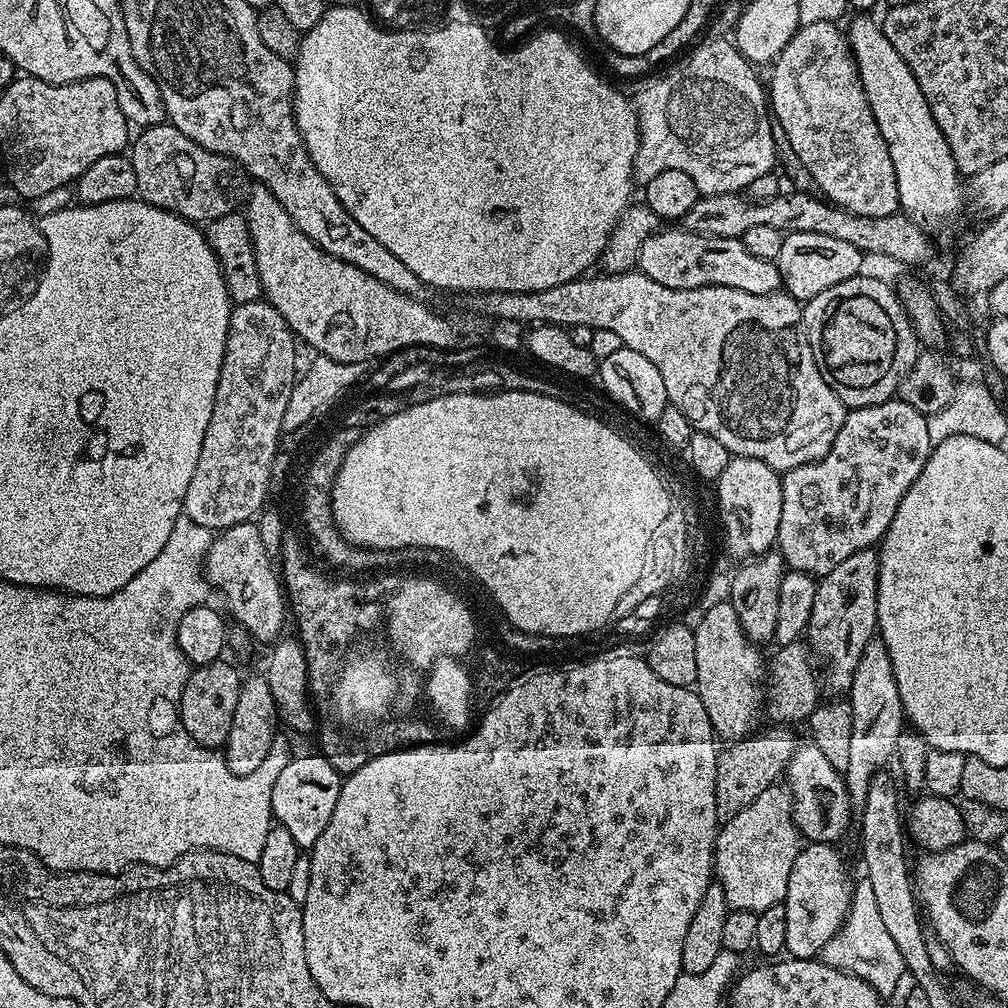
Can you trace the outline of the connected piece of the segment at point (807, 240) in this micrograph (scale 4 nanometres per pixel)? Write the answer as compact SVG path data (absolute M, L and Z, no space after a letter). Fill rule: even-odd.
M813 232L787 233L781 252L775 258L776 265L780 268L783 291L801 302L814 298L814 294L822 294L822 290L830 290L830 286L838 286L838 282L846 282L861 275L863 268L860 267L864 260L865 253L860 252L858 246L850 246L850 242Z

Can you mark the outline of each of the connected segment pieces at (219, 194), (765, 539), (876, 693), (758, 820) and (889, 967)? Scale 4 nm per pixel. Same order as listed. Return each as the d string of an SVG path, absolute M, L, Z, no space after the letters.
M171 122L145 128L139 135L130 144L137 179L135 195L139 199L193 222L207 222L237 211L242 200L241 173L227 156L206 150L198 146L198 142L190 142Z
M732 456L726 470L722 470L719 480L715 481L716 508L720 511L720 524L724 527L724 540L728 543L728 552L739 558L761 556L777 543L780 535L780 519L782 518L782 476L766 462L758 458Z
M879 638L866 645L858 666L854 669L853 682L846 699L854 714L854 731L850 737L850 766L846 766L843 778L853 805L863 805L870 790L870 782L885 767L887 760L896 755L898 738L906 730L906 717L902 698L898 694L898 682L894 682L894 666L890 666L890 654Z
M783 783L772 784L746 810L734 814L734 818L723 821L716 834L716 846L712 850L715 883L722 886L729 909L750 910L759 914L762 910L770 910L770 906L783 904L786 890L790 886L790 869L794 866L794 858L798 858L802 847L802 837L796 829L792 817L792 794Z
M867 878L855 881L852 893L852 905L848 908L848 916L844 927L819 954L819 959L825 964L852 972L858 978L870 982L874 990L882 998L889 998L896 992L900 979L905 979L906 969L902 962L902 954L898 954L898 946L894 946L894 938L886 931L885 924L878 911L878 898L874 898L874 889L870 887Z

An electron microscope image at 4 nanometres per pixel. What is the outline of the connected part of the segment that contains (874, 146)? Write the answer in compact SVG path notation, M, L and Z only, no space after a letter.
M834 20L801 24L788 45L776 57L770 71L771 115L782 136L784 131L793 154L800 159L809 178L821 188L819 191L823 199L859 216L897 215L900 199L898 182L894 178L894 162L890 158L890 150L886 150L878 122L874 122L874 114L870 110L870 102L866 98L866 90L862 86L856 60L852 57L852 47L848 45L845 29Z

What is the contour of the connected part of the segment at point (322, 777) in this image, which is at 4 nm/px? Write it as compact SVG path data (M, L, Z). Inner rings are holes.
M321 754L293 755L282 774L278 774L272 795L272 814L275 823L286 826L286 831L302 850L311 850L314 842L318 842L322 830L326 830L326 822L330 822L330 814L334 814L334 805L338 802L341 783L341 774Z

